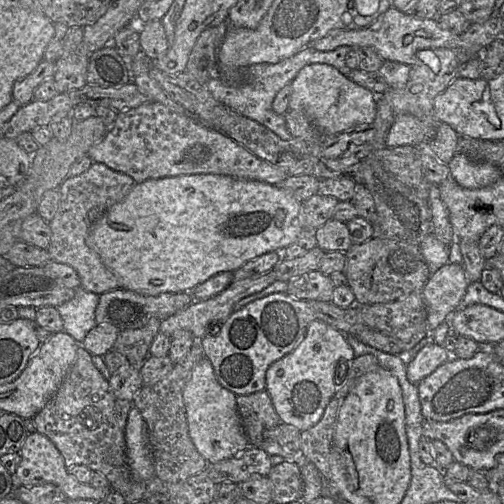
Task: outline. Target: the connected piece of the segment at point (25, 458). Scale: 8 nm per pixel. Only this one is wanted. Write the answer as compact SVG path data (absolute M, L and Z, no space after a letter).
M34 432L30 433L19 451L21 461L14 473L22 486L33 487L43 484L57 486L69 500L93 500L104 501L107 495L113 491L110 486L106 488L95 488L91 484L79 482L76 477L68 472L64 458L53 442L45 435Z

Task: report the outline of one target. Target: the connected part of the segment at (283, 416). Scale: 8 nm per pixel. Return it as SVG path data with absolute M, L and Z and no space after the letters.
M321 320L308 325L297 347L272 363L265 375L265 391L270 396L280 422L305 431L319 422L325 407L337 389L335 369L340 360L352 362L356 357L346 335Z

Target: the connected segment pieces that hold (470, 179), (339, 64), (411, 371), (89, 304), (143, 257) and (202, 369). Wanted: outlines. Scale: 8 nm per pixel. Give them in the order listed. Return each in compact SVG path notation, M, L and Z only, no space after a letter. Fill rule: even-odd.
M456 153L447 166L450 177L458 185L468 189L493 185L503 177L498 166L471 160L461 153Z
M347 45L339 46L332 51L318 51L312 47L305 47L300 52L276 64L263 63L247 67L248 71L252 73L252 81L248 83L240 86L227 86L217 78L209 80L206 83L206 88L215 100L230 107L236 113L263 125L282 140L289 141L293 137L286 126L285 116L275 113L272 109L272 103L276 94L286 84L291 83L304 66L314 63L329 64L335 67L341 74L348 77L351 69L345 64L345 56L352 49L352 47Z
M429 342L419 351L416 357L407 364L408 380L418 385L440 365L446 363L448 360L457 358L455 353L449 353L444 346Z
M81 286L74 290L74 297L56 308L63 321L63 332L81 344L88 332L97 325L95 309L99 295L88 292Z
M193 174L150 179L134 184L127 196L111 207L92 226L87 245L100 257L102 263L116 276L119 288L130 290L144 296L158 296L162 293L191 292L196 286L221 272L234 272L246 262L268 252L283 252L295 242L304 229L299 223L301 202L294 198L291 192L282 187L267 184L257 180L239 179L232 176L215 174Z
M204 357L194 367L183 390L191 441L208 464L239 455L250 445L236 406L236 395L219 384L211 362Z

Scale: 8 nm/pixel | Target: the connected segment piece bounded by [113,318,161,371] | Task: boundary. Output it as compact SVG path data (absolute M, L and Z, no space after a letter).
M152 318L142 328L120 331L113 350L124 355L131 367L140 371L149 355L150 345L159 333L161 320Z

